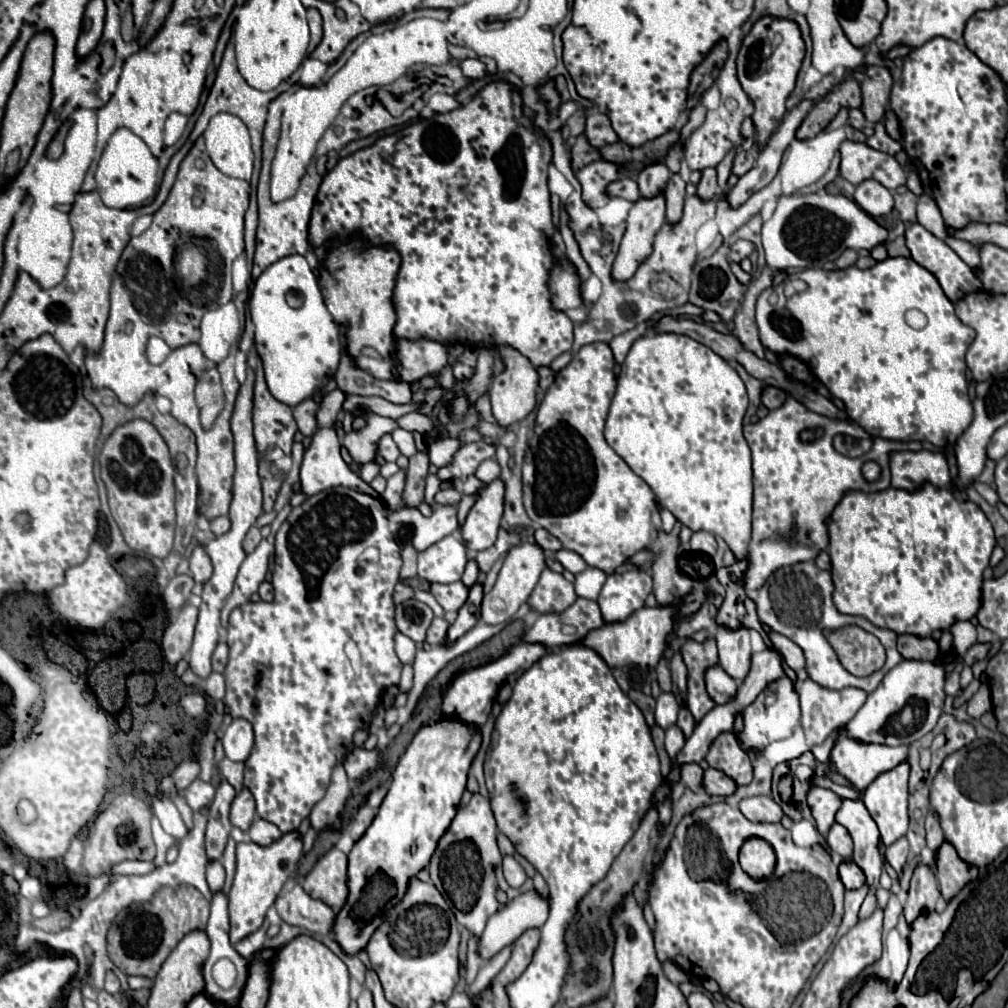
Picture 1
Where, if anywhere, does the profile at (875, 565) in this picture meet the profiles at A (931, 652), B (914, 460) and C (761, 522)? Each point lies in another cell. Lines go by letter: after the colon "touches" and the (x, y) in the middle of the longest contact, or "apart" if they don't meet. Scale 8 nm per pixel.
A: touches (914, 635)
B: touches (920, 486)
C: touches (839, 500)

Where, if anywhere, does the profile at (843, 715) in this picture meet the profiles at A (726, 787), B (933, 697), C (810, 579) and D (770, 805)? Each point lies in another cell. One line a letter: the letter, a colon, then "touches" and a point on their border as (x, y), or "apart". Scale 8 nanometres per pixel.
A: apart
B: touches (857, 711)
C: touches (839, 689)
D: apart

